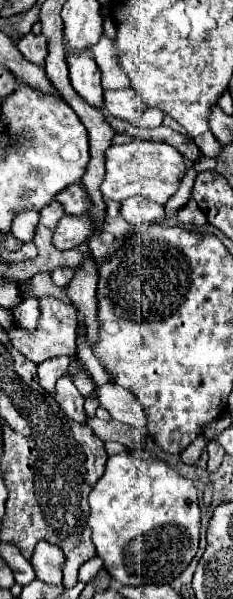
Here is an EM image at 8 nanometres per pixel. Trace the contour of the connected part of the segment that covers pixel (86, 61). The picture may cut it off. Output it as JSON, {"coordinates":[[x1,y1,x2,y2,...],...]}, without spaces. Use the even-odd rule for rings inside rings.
{"coordinates":[[67,52,69,78,73,88,81,98,85,98,91,106,103,104,103,88,101,88,101,72,89,52]]}

